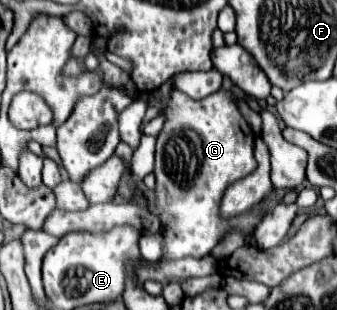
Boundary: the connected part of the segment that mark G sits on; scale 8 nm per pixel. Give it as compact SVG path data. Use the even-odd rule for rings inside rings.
M220 89L204 99L190 99L180 91L172 93L172 99L166 105L166 123L164 129L158 135L156 141L156 167L154 167L154 175L156 175L156 187L154 187L154 215L160 219L164 231L162 231L162 249L164 255L160 261L178 261L184 257L194 257L194 259L202 259L212 255L212 249L218 245L220 239L224 239L228 233L238 231L246 237L254 235L256 225L260 225L260 221L272 211L272 207L278 205L278 195L276 189L272 189L272 193L268 193L264 197L264 207L262 209L248 209L236 217L228 217L224 219L220 215L220 203L224 197L224 191L236 183L242 177L248 177L254 169L256 169L256 159L254 159L254 133L250 129L250 125L246 123L246 119L242 117L234 95L226 89Z

